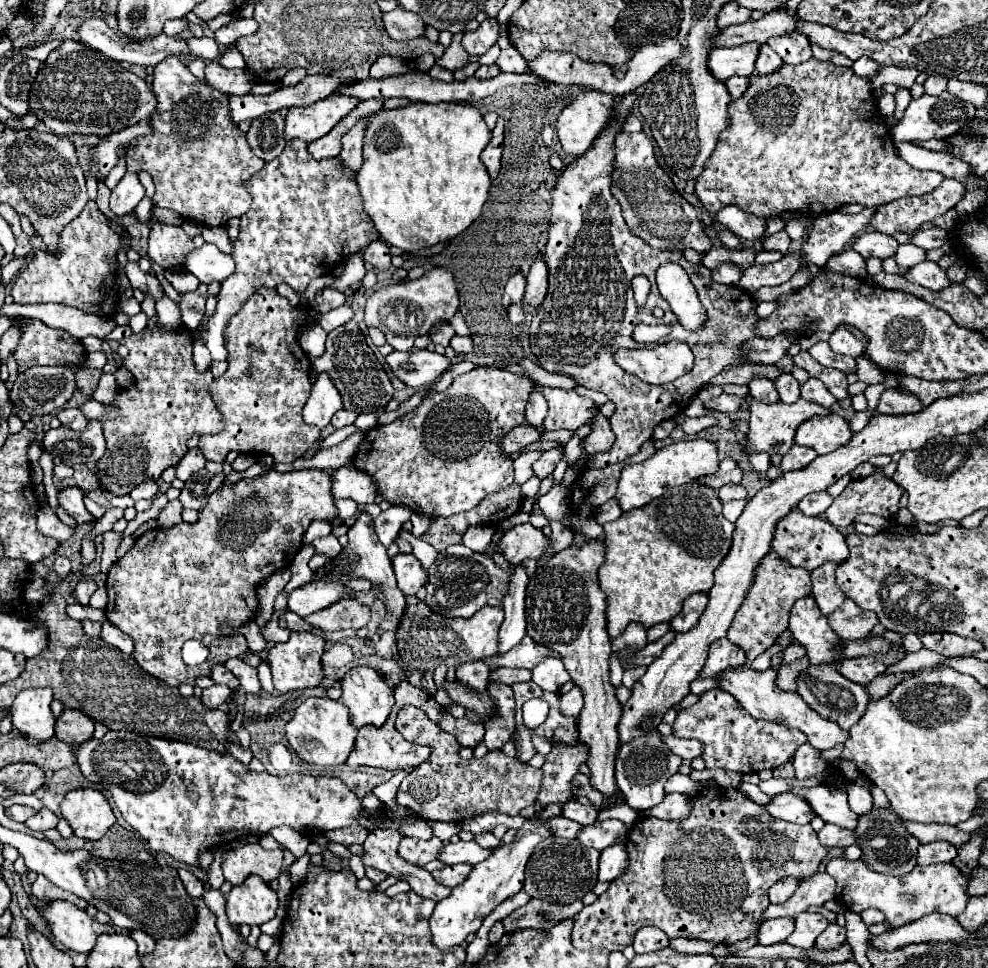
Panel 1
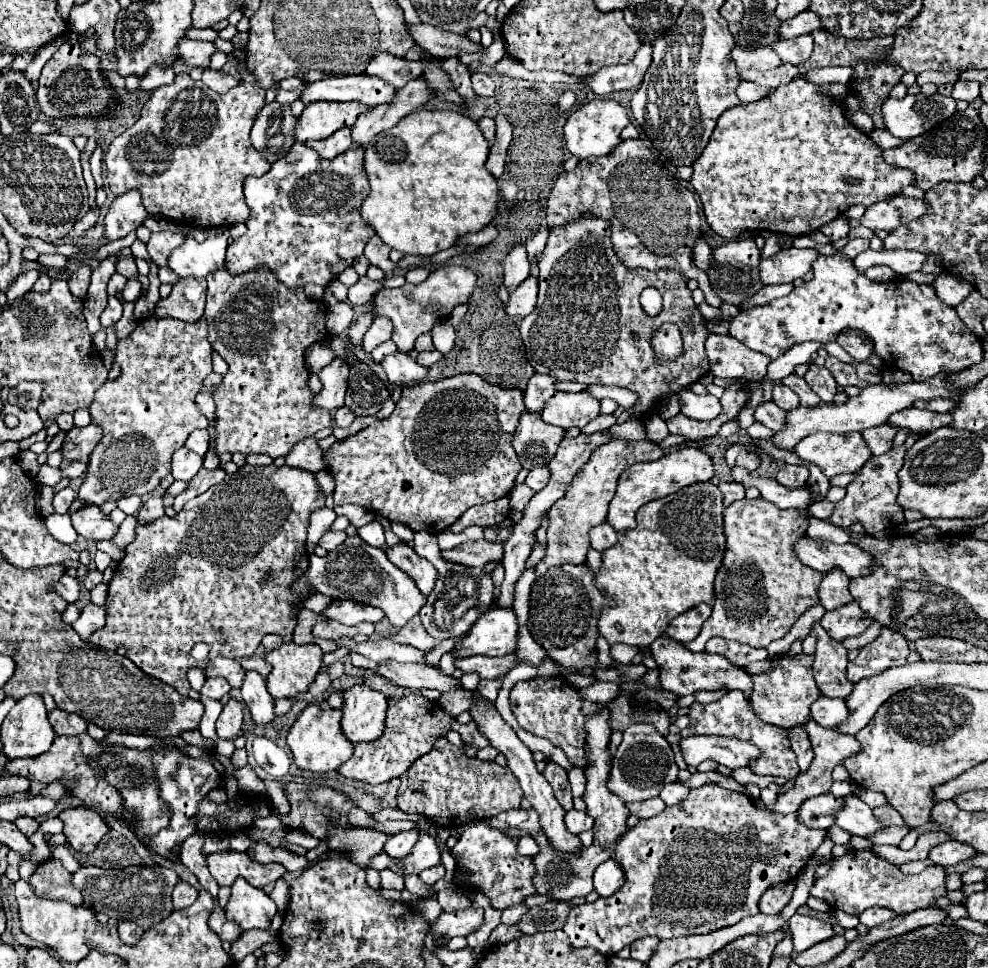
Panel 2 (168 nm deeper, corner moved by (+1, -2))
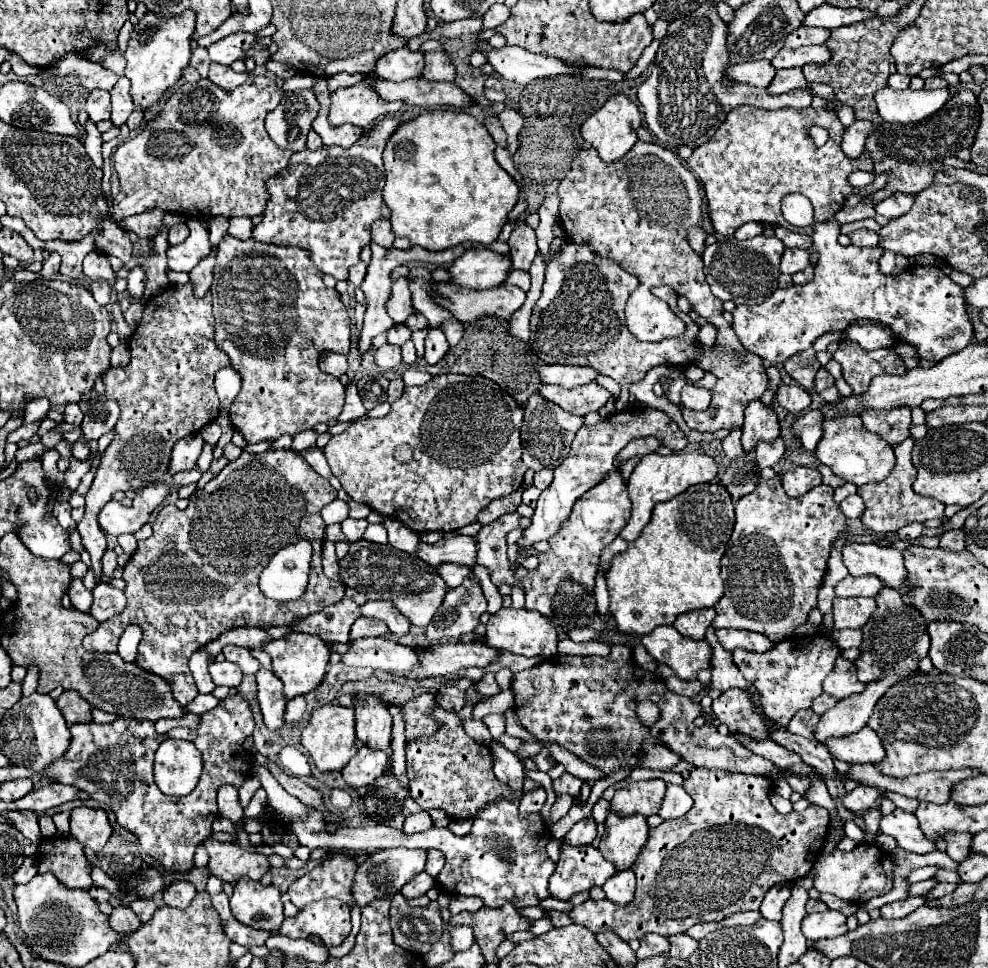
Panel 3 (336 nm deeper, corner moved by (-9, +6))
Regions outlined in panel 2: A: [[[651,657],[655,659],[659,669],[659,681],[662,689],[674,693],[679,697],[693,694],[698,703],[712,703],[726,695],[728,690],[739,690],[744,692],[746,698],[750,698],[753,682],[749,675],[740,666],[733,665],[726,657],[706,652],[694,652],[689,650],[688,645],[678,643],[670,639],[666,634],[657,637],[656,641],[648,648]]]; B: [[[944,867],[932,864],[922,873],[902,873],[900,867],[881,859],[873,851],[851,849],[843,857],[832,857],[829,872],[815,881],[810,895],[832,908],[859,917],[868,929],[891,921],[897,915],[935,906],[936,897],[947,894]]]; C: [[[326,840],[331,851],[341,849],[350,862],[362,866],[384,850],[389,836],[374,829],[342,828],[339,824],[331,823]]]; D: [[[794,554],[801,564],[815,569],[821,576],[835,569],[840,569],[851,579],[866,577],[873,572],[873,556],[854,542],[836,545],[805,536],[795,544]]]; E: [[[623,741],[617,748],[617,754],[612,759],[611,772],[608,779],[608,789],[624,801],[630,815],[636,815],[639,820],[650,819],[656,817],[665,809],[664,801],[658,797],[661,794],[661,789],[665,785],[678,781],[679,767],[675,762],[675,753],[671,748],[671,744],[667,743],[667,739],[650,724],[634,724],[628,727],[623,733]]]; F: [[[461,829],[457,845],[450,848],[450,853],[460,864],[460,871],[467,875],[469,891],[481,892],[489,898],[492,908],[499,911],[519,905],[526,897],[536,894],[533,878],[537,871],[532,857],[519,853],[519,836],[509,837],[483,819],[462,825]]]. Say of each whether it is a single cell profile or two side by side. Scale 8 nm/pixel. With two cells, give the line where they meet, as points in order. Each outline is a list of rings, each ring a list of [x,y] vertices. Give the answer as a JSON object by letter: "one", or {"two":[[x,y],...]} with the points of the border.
{"A":{"two":[[728,689],[723,686],[715,691],[704,689],[698,690],[693,694]]},"B":{"two":[[897,914],[884,906],[872,906],[866,908],[858,916]]},"C":"one","D":"one","E":{"two":[[657,797],[652,796],[645,800],[632,801],[626,804]]},"F":"one"}

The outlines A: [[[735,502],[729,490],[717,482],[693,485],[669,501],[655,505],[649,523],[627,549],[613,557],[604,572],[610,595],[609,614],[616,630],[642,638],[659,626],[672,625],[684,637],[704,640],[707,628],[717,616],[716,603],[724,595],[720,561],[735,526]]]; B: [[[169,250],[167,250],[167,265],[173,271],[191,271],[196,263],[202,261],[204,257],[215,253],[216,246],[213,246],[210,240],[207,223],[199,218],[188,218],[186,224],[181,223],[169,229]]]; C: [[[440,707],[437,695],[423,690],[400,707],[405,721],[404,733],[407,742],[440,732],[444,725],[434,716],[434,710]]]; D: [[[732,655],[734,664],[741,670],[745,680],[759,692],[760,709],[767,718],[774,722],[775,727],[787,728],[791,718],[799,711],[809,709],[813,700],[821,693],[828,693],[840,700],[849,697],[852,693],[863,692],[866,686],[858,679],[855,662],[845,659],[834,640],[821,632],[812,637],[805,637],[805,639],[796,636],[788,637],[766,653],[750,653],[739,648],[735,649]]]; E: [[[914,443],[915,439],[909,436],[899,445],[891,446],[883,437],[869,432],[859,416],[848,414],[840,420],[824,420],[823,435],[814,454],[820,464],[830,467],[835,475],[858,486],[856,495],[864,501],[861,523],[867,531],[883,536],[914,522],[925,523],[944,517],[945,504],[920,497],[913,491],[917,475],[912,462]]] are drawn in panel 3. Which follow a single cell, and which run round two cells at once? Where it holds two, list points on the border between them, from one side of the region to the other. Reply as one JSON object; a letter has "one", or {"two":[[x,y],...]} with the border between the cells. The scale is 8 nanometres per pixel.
{"A":{"two":[[714,607],[708,606],[681,612],[674,619],[672,625]]},"B":{"two":[[186,224],[187,235],[184,239],[170,245]]},"C":"one","D":{"two":[[840,652],[834,660],[832,669],[822,680],[822,690],[824,692]]},"E":{"two":[[894,446],[894,465],[890,472],[882,480],[867,482],[858,486]]}}

